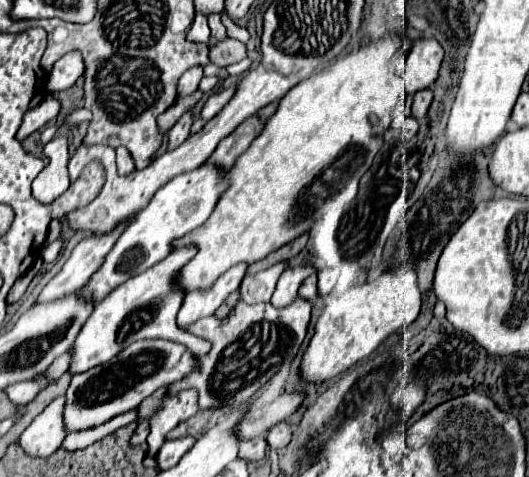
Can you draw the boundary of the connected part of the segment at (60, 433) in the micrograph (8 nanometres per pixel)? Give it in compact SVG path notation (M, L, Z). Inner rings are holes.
M66 397L54 399L20 435L20 445L28 455L48 457L52 455L66 437L66 427L62 423L62 407Z

